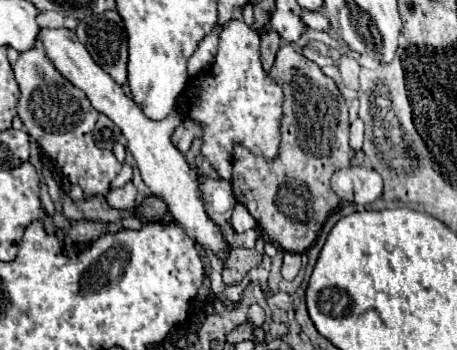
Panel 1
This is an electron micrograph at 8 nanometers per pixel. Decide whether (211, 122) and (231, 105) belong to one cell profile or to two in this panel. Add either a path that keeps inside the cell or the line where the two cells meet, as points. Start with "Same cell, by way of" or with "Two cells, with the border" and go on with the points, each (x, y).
Same cell, by way of (214, 107)

